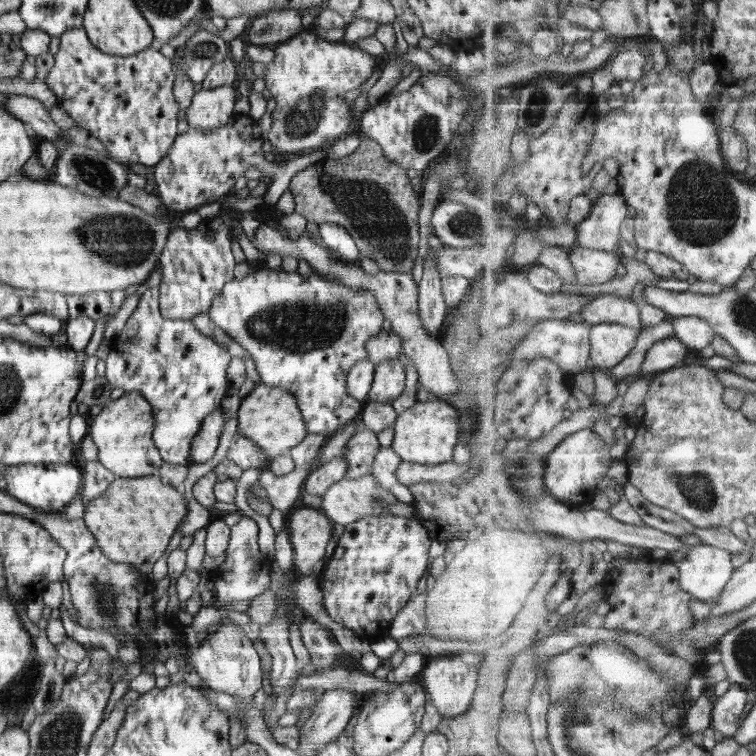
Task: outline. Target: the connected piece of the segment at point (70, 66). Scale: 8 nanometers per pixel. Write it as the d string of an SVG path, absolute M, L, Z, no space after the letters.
M83 26L80 28L74 28L67 30L64 34L59 36L60 45L59 50L54 55L54 66L49 72L48 77L45 82L50 88L50 91L54 92L58 99L58 106L65 110L69 114L70 118L74 120L76 126L87 129L90 136L97 138L104 148L109 153L109 158L114 160L117 164L120 164L127 172L127 169L130 169L132 164L141 164L147 166L154 166L168 153L168 150L171 148L172 143L179 136L178 135L178 113L179 113L179 103L176 101L176 96L174 96L173 91L173 82L175 81L175 72L173 70L173 62L170 58L164 56L160 53L158 48L150 46L140 51L136 55L130 55L128 57L122 57L118 55L111 55L98 50L98 47L94 46L88 34Z

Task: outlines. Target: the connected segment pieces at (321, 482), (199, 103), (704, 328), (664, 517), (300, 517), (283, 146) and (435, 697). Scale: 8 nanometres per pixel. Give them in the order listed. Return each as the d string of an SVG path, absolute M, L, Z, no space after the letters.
M342 452L310 472L304 482L303 490L322 497L328 487L344 476L346 476L346 457Z
M236 84L195 92L187 109L189 127L215 130L225 126L234 116L234 107L239 98Z
M682 316L675 318L676 336L684 339L691 347L696 349L712 346L719 332L714 325L701 316Z
M630 478L623 487L624 496L634 504L634 508L638 510L638 514L644 518L644 522L646 522L647 525L660 528L660 530L664 530L664 532L670 532L670 534L676 534L676 536L679 537L692 534L694 530L694 524L692 522L668 508L652 503L644 496L638 487L630 481Z
M305 507L291 515L288 530L294 566L303 576L311 576L316 562L324 558L333 524L322 510Z
M301 31L288 41L274 46L274 62L266 65L262 77L265 79L267 96L274 97L276 109L272 112L272 126L265 139L274 146L277 154L294 154L322 147L325 141L333 142L356 129L356 120L349 116L349 105L345 104L346 92L358 89L380 66L379 59L356 46L343 42L328 42Z
M446 656L429 662L422 672L422 682L427 698L443 718L455 718L464 715L471 706L474 690L477 686L478 664L475 656Z

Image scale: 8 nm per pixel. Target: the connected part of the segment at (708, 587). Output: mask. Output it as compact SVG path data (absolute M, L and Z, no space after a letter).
M702 542L688 552L679 566L681 586L697 599L715 604L725 594L737 572L732 551Z

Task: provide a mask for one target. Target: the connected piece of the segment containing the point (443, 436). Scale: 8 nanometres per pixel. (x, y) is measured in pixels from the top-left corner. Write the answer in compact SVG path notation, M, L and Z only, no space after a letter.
M416 400L412 407L397 415L394 426L391 448L402 462L438 465L452 461L454 446L458 445L458 412L446 400Z

